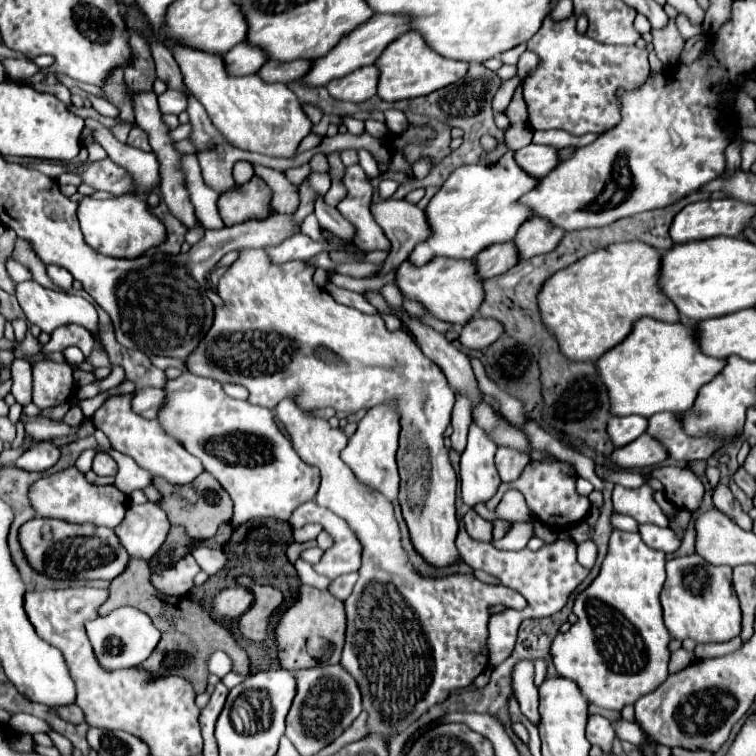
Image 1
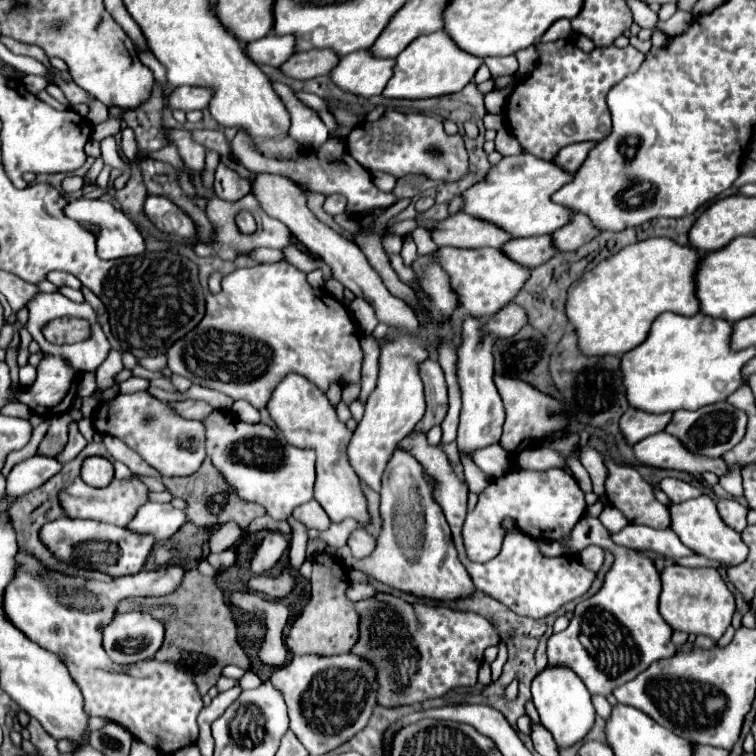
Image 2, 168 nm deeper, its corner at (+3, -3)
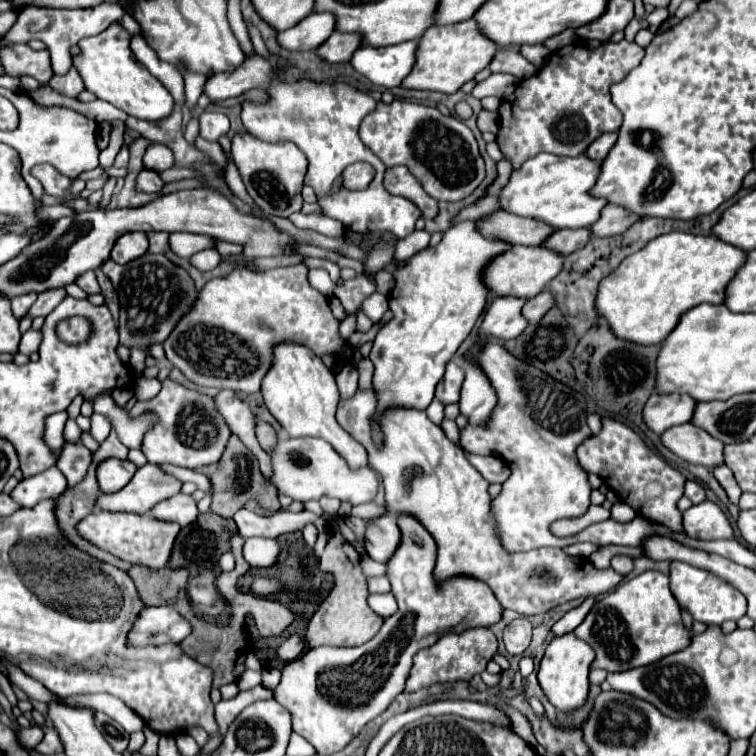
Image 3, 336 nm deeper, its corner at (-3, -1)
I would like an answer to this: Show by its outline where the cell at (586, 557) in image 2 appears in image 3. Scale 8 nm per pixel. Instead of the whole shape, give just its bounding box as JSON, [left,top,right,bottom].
[610,556,632,574]

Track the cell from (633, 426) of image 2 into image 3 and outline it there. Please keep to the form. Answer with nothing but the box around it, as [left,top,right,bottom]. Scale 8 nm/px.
[642,394,696,434]

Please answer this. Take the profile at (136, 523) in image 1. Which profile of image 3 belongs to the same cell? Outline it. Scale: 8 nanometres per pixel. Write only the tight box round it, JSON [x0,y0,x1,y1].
[150,494,198,528]

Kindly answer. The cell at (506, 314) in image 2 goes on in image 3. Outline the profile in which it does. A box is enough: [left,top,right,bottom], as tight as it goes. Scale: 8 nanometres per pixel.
[522,292,554,324]

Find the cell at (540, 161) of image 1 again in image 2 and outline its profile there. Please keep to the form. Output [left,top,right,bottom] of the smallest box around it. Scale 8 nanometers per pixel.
[556,142,596,172]

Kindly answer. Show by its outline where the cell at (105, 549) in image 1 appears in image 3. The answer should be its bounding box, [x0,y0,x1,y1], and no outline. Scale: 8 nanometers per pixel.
[76,512,180,570]

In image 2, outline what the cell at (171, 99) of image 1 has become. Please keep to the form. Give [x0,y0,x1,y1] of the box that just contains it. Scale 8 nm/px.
[168,86,212,112]

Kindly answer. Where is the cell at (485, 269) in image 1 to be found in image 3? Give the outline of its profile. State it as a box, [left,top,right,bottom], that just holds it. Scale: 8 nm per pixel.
[542,228,590,256]

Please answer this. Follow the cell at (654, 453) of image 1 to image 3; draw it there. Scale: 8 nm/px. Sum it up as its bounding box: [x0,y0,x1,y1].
[660,424,724,470]

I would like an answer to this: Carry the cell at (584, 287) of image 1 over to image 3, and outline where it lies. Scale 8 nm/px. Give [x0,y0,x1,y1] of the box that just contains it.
[596,232,746,346]

